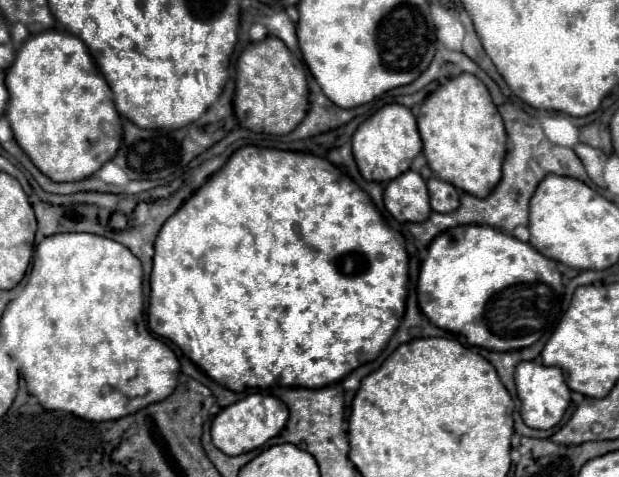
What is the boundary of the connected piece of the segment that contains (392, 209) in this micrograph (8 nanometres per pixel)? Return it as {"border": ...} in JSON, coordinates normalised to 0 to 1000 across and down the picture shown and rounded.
{"border":[[[658,358],[628,379],[619,421],[625,442],[648,468],[683,468],[696,451],[690,384],[674,358]]]}

